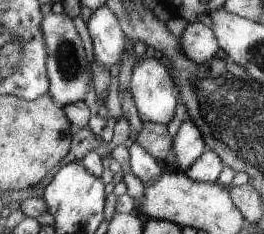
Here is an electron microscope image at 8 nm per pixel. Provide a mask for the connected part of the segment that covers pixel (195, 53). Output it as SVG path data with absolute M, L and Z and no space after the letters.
M199 21L188 24L179 38L184 55L199 64L214 58L220 49L212 29Z

